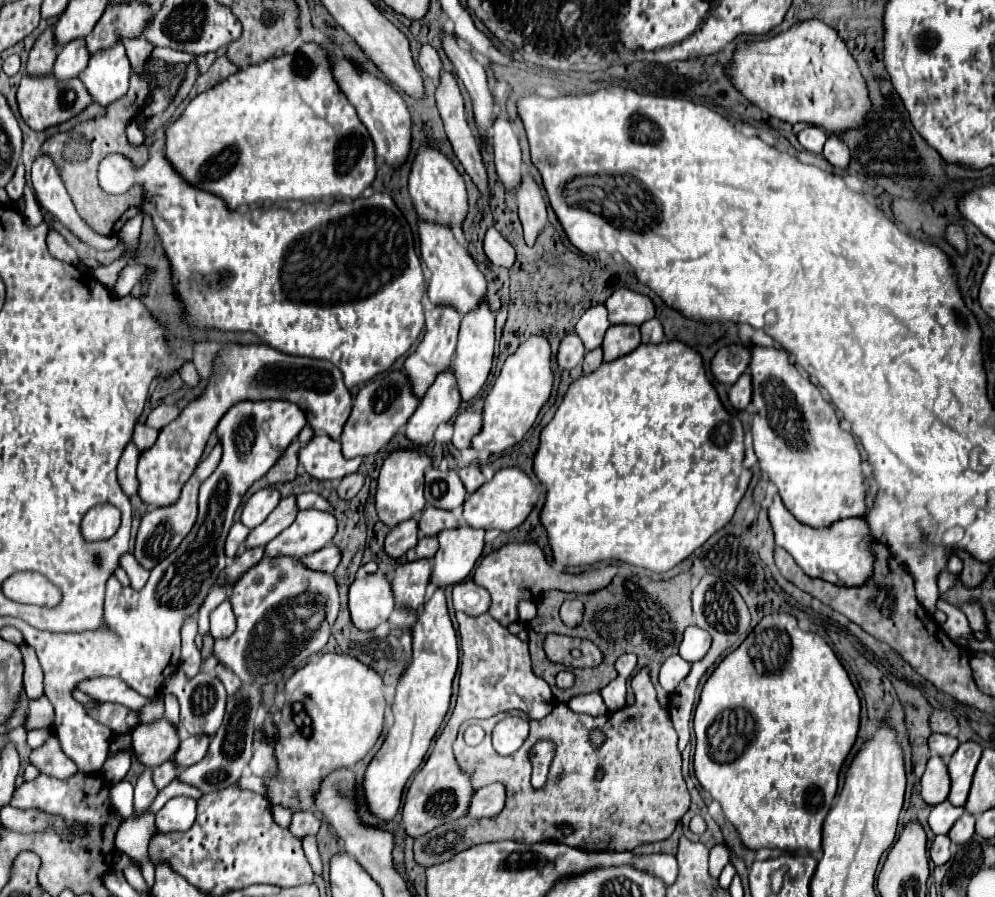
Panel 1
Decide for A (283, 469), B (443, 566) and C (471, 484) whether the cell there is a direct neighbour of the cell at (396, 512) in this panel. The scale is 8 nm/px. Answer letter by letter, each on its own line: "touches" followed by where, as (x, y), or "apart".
A: apart
B: apart
C: apart

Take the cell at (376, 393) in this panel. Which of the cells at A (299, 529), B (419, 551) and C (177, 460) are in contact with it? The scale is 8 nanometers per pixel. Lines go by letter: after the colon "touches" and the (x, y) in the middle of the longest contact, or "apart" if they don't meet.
A: apart
B: apart
C: touches (347, 419)

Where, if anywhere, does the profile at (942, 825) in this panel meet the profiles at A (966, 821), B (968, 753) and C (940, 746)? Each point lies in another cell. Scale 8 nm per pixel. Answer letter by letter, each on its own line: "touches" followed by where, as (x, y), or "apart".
A: touches (954, 822)
B: touches (954, 804)
C: apart

